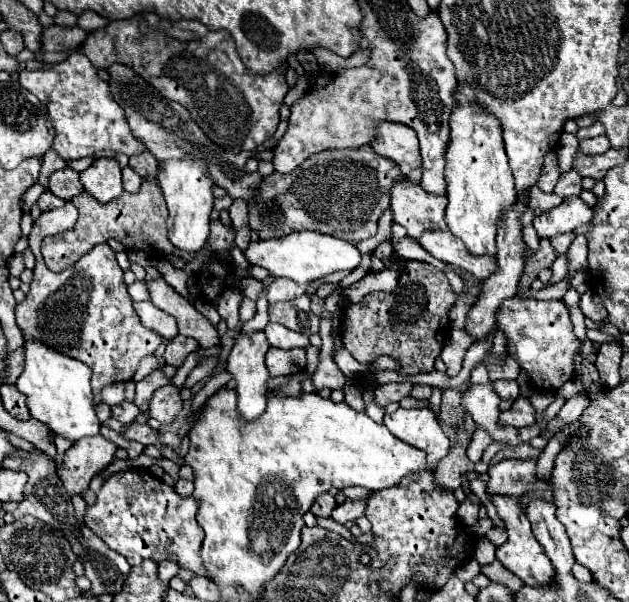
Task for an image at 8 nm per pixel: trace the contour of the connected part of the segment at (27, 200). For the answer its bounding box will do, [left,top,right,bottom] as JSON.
[24,183,45,209]

